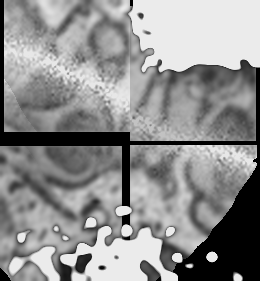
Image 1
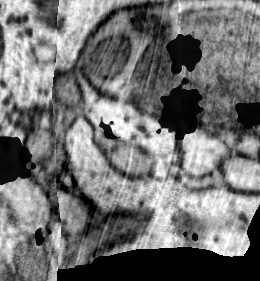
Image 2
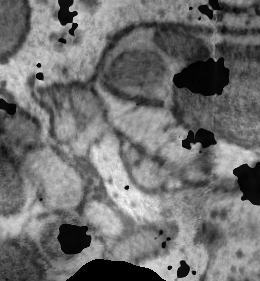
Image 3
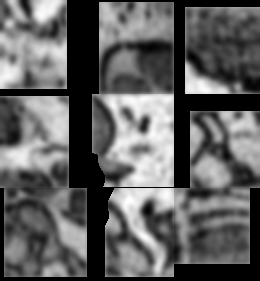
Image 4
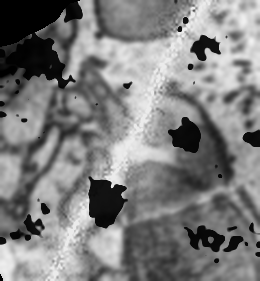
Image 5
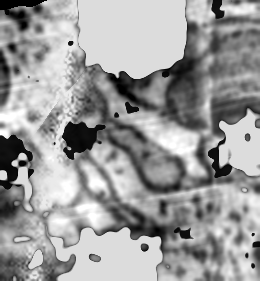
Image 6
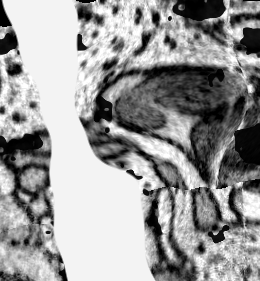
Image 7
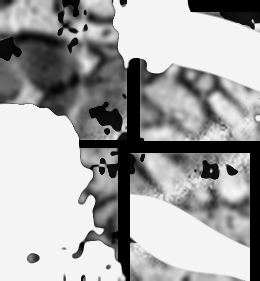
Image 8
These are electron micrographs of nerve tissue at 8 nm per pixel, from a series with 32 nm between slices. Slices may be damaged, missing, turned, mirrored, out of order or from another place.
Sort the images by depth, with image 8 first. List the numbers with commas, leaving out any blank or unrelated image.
8, 7, 6, 5, 4, 3, 2, 1

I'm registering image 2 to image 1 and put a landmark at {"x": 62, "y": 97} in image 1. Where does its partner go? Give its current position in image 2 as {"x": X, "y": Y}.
{"x": 140, "y": 69}

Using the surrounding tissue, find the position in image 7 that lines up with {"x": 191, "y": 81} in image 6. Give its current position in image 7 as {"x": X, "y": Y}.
{"x": 218, "y": 126}

